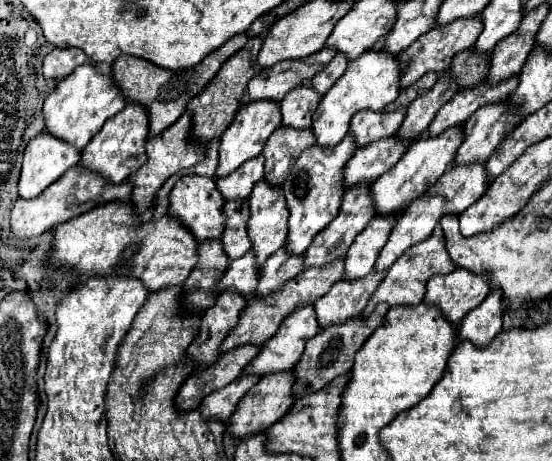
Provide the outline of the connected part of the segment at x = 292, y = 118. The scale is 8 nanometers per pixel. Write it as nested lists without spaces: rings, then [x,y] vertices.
[[[299,86],[281,100],[281,124],[291,128],[311,128],[311,116],[321,96],[309,88]]]

